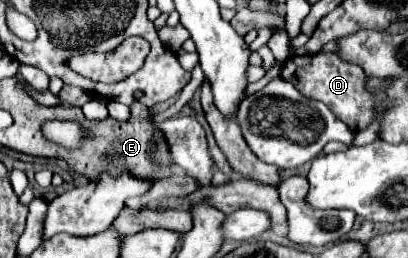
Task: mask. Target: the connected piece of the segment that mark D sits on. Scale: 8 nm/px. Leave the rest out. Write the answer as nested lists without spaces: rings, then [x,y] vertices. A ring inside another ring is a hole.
[[[316,53],[316,55],[304,55],[304,57],[290,57],[286,59],[282,67],[282,77],[290,81],[304,97],[322,101],[340,121],[344,121],[350,129],[360,131],[366,129],[372,119],[376,117],[372,113],[374,99],[364,89],[364,71],[338,57],[338,53]]]

